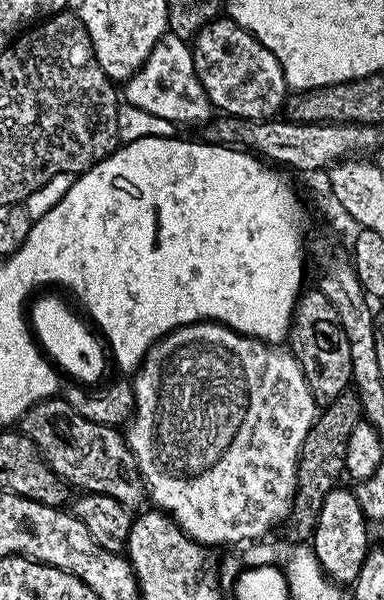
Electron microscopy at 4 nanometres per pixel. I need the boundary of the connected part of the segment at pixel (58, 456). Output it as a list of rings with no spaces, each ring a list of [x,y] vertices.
[[[52,398],[34,404],[26,412],[21,421],[21,431],[35,443],[43,461],[72,489],[117,498],[117,502],[132,510],[144,507],[143,476],[131,447],[127,445],[126,435],[118,427],[89,422],[89,418],[81,418],[81,414],[69,406],[66,398]]]

